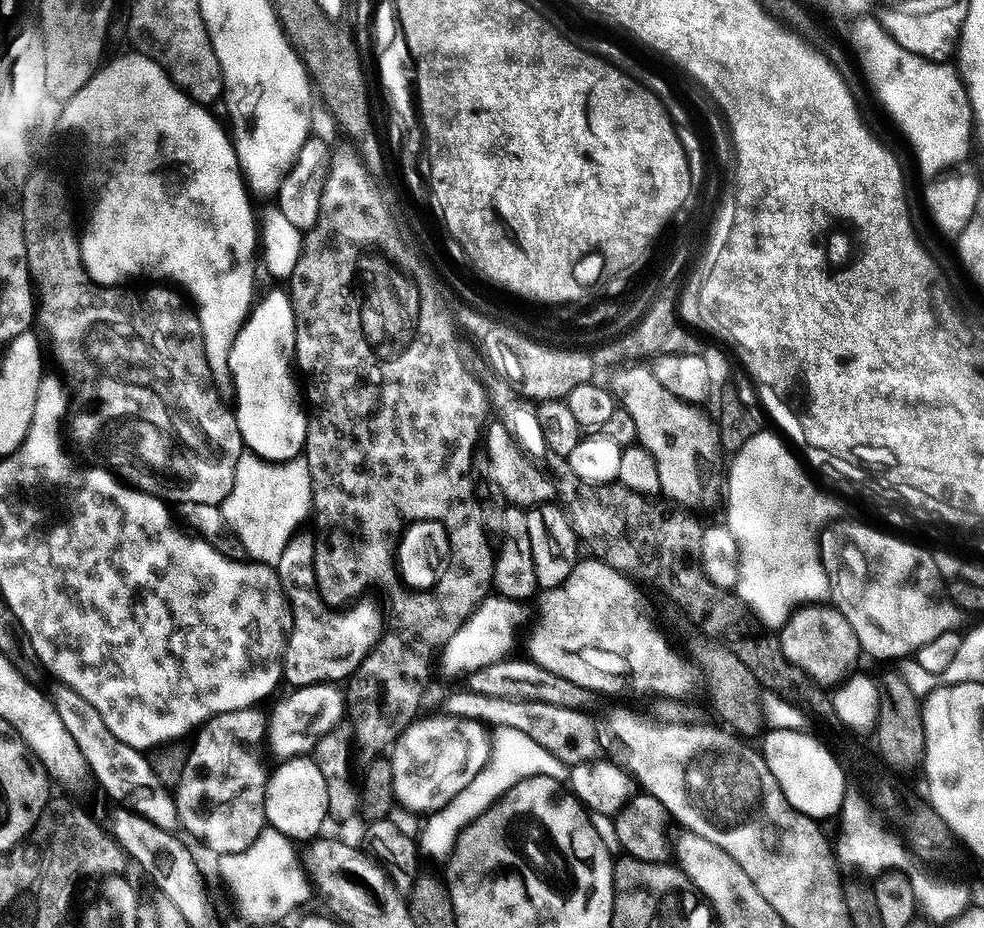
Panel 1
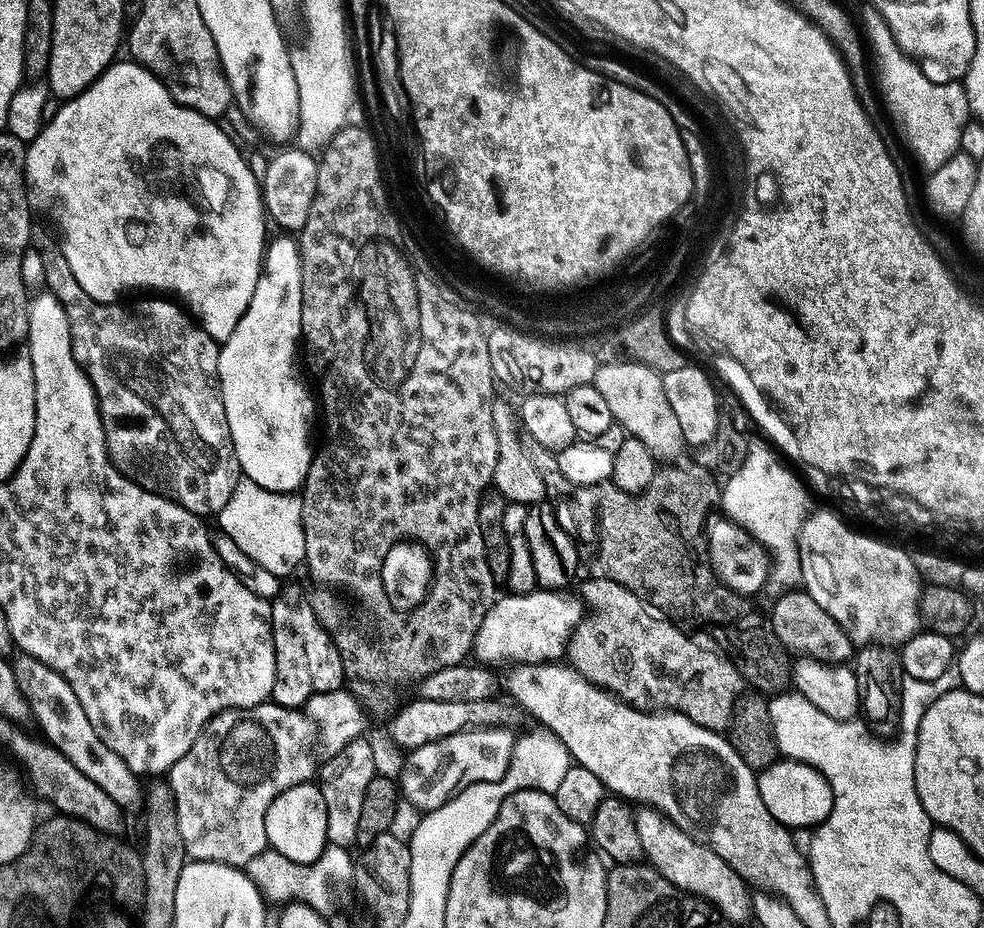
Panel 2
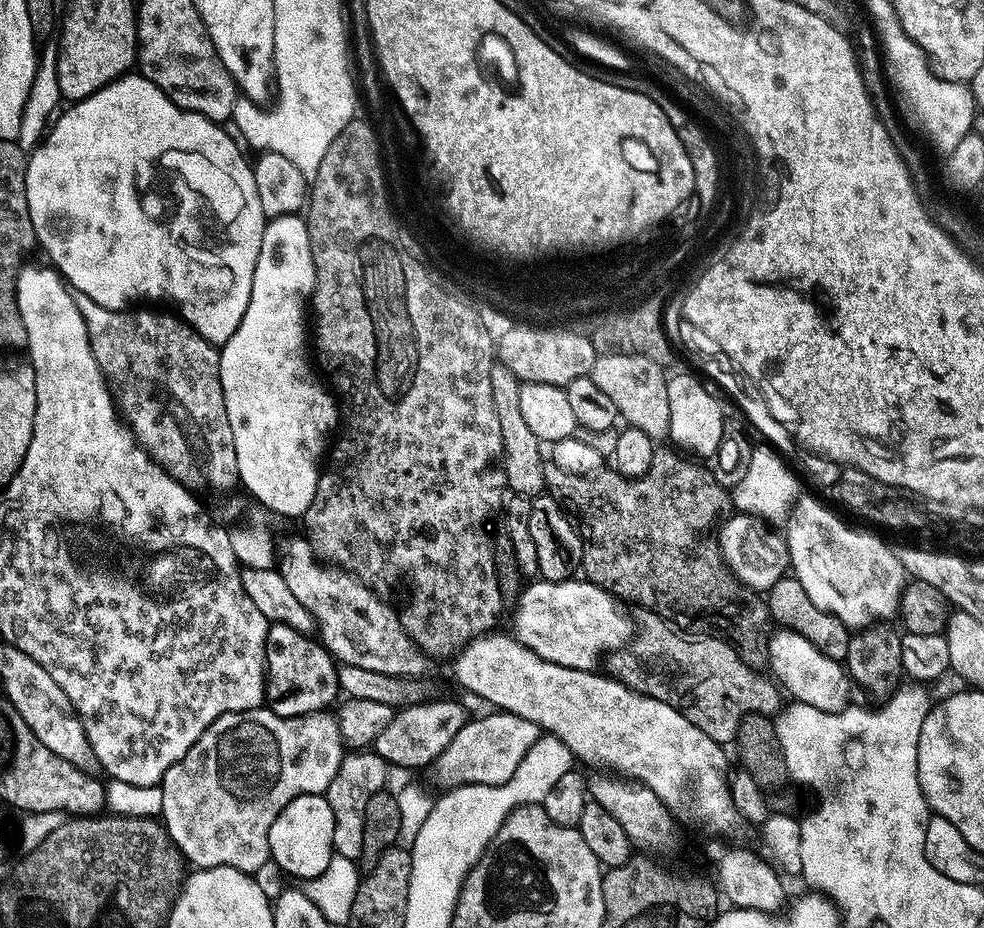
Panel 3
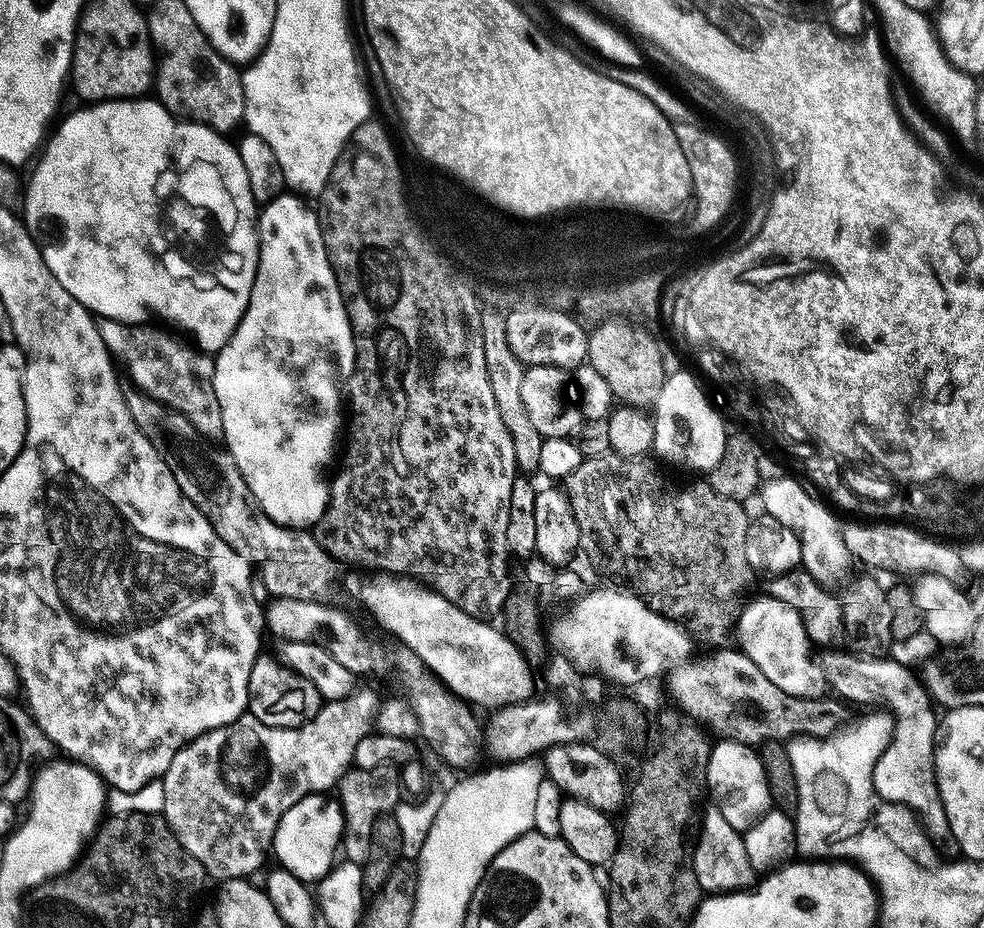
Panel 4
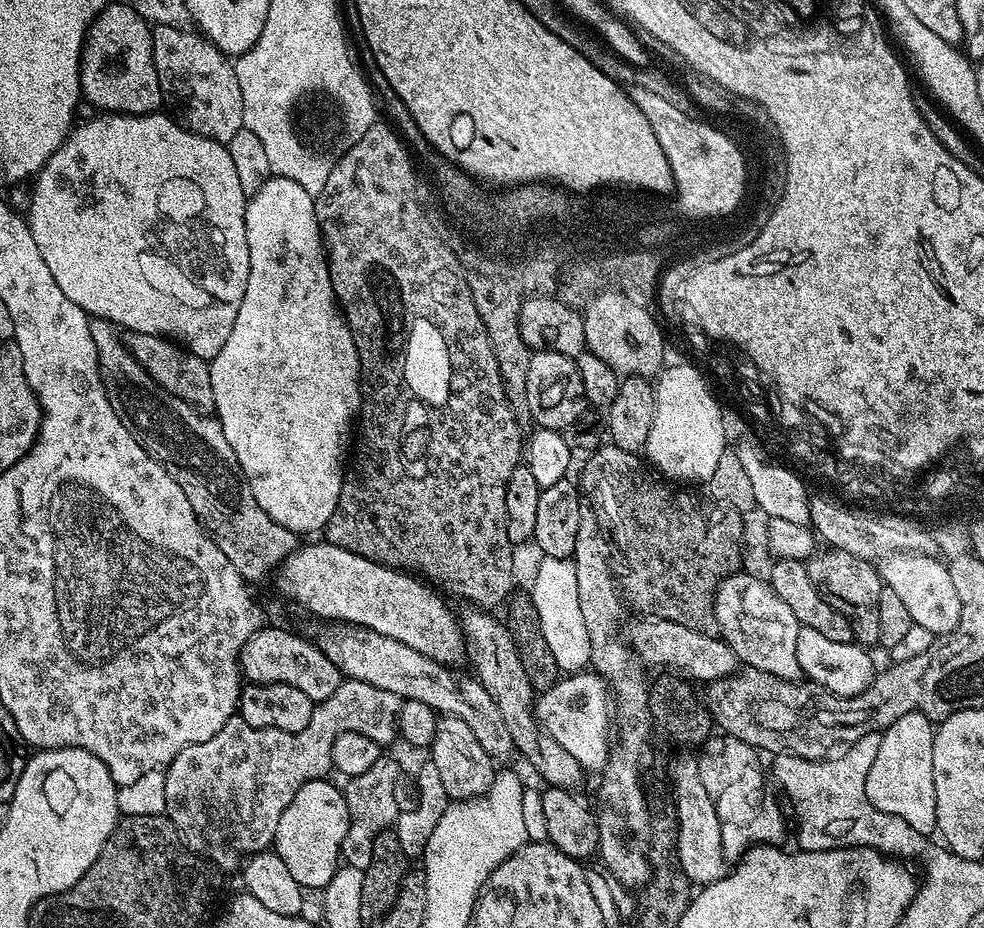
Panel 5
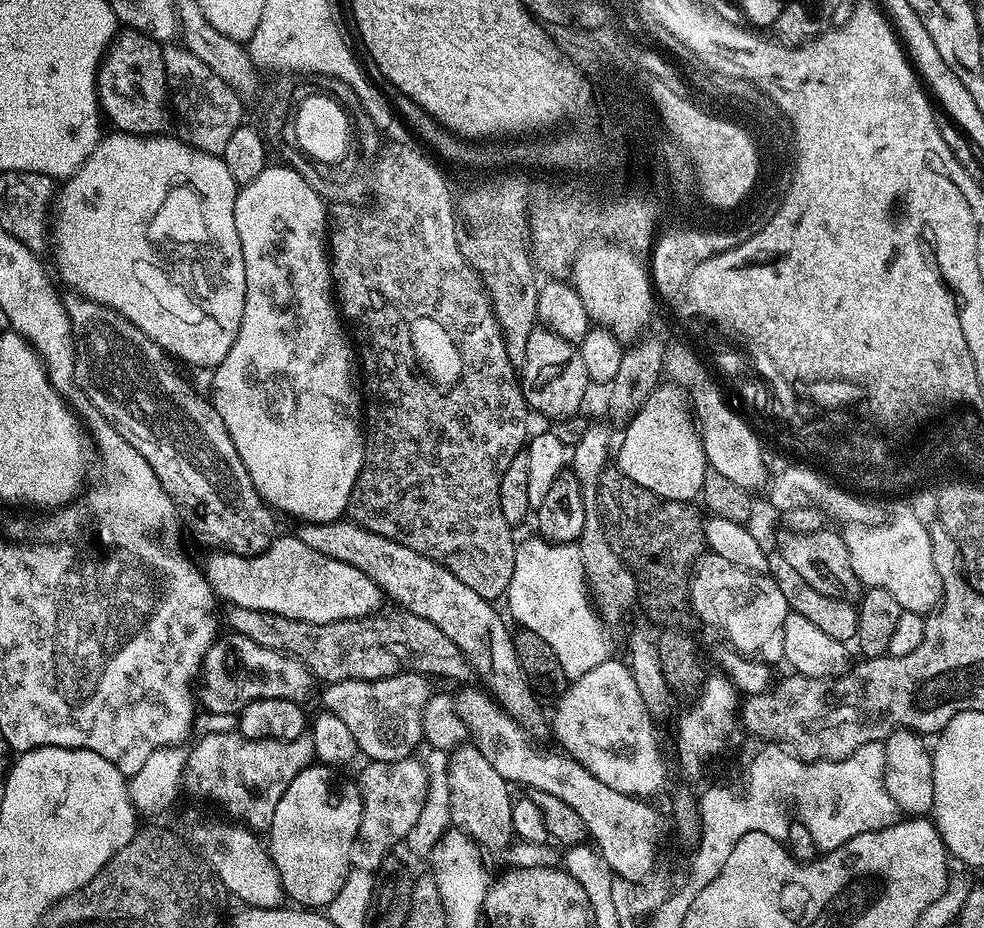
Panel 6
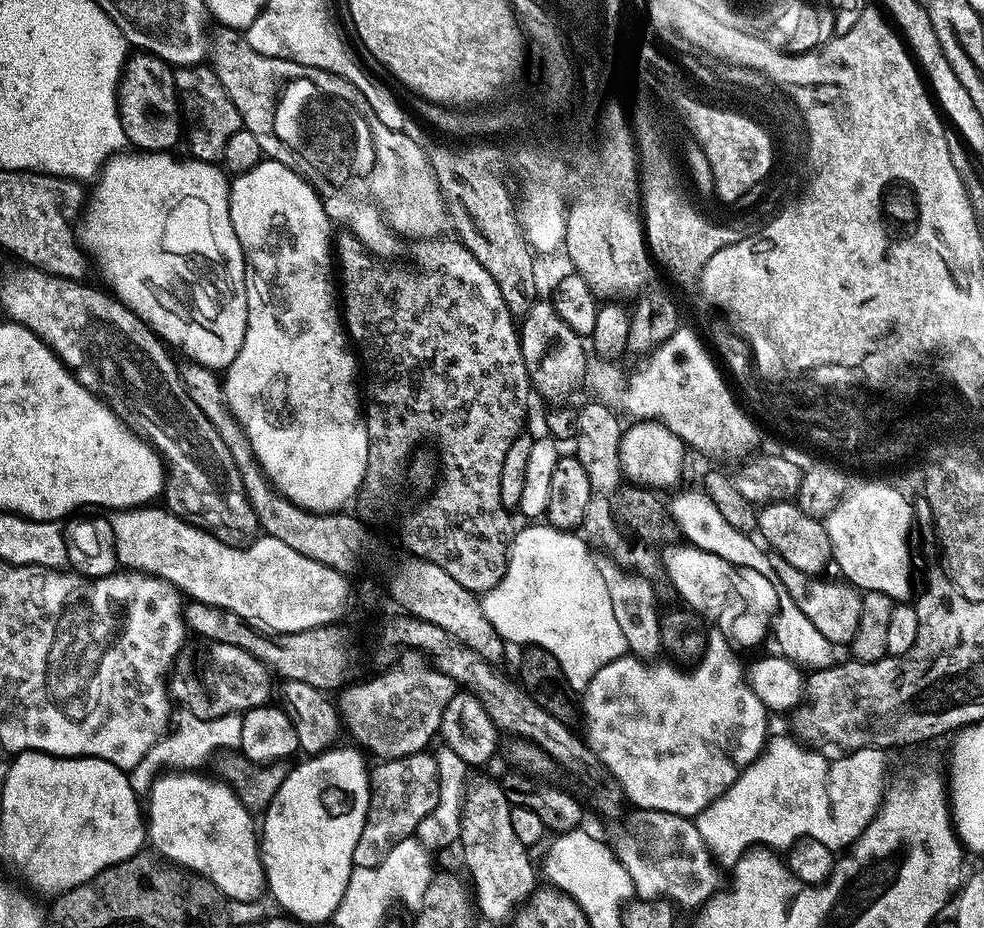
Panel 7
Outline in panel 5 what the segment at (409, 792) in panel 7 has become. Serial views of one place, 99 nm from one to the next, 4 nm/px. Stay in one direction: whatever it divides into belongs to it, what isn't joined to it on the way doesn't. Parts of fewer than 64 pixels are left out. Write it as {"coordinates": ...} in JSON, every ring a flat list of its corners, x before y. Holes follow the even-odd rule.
{"coordinates":[[388,754,381,755,380,760,370,766,370,770,351,777,345,784,348,785,343,785,342,791,348,807,348,833,342,845,342,856,347,867,357,868,364,873,370,866,374,838,389,831,402,811,402,803,396,797,396,787,400,784,400,764,391,760]]}

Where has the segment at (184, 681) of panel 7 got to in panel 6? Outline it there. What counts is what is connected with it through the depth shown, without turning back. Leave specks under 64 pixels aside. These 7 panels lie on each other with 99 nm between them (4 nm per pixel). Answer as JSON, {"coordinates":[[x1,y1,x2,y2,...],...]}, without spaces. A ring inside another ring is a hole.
{"coordinates":[[235,634,221,635,208,655,204,657,204,666,202,669,202,684,204,680,204,690,200,693,201,703,209,708,212,716,230,716,235,717,245,706,255,700,262,698,282,698,283,700,295,700,305,702,312,696,312,691,318,687,318,681,313,675,311,669,307,667,296,656,289,656,287,652,270,650,258,642,254,642,245,636]]}

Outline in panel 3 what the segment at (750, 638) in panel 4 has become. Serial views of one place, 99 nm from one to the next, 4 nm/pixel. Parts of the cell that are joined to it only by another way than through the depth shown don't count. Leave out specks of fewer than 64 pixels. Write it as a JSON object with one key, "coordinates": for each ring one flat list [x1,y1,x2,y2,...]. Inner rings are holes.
{"coordinates":[[776,630,767,639,767,667,772,667,771,675,775,683,785,693,792,695,791,699,798,704,814,706,818,710,840,712,849,707,848,688,850,677,845,665,839,660,826,658,826,654,819,652,802,634,787,630]]}

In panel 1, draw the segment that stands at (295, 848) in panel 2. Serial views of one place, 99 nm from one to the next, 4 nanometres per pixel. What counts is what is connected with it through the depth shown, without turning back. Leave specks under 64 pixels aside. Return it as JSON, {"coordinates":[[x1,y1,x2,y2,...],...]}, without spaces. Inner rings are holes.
{"coordinates":[[293,756,277,765,268,777,264,799,265,821,293,842,308,842,319,837,320,827,324,820,329,819,326,778,322,778,322,770,318,770,315,759,308,756]]}

